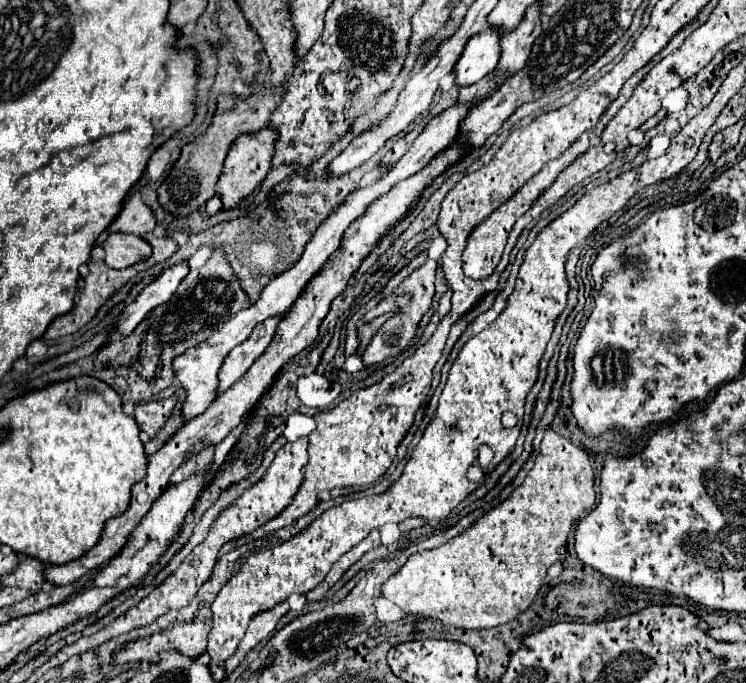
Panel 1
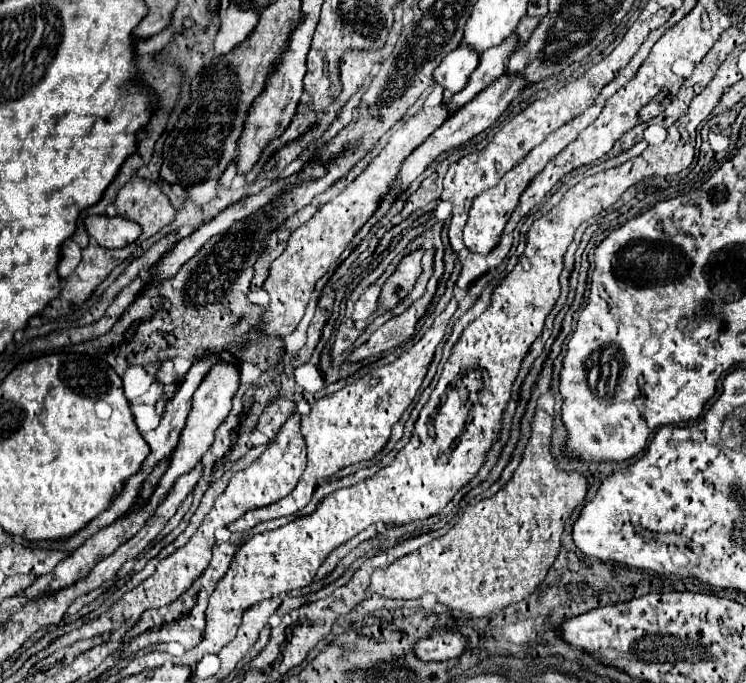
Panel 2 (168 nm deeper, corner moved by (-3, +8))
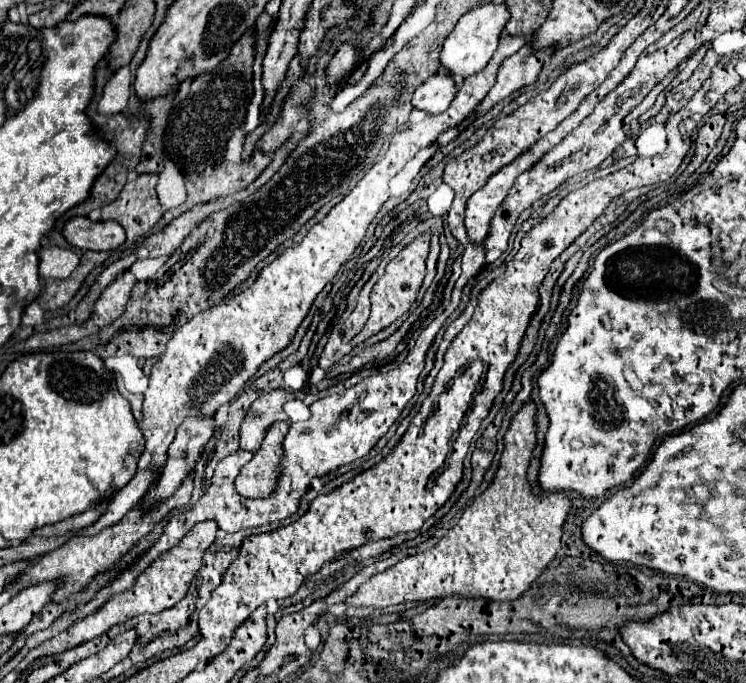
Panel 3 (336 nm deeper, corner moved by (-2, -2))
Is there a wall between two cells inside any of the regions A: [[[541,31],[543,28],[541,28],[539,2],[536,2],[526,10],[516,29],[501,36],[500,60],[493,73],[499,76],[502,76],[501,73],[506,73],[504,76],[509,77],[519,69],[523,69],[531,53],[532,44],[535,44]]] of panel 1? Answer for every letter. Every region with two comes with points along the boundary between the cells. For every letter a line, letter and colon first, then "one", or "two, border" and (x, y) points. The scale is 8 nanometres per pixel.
A: one

